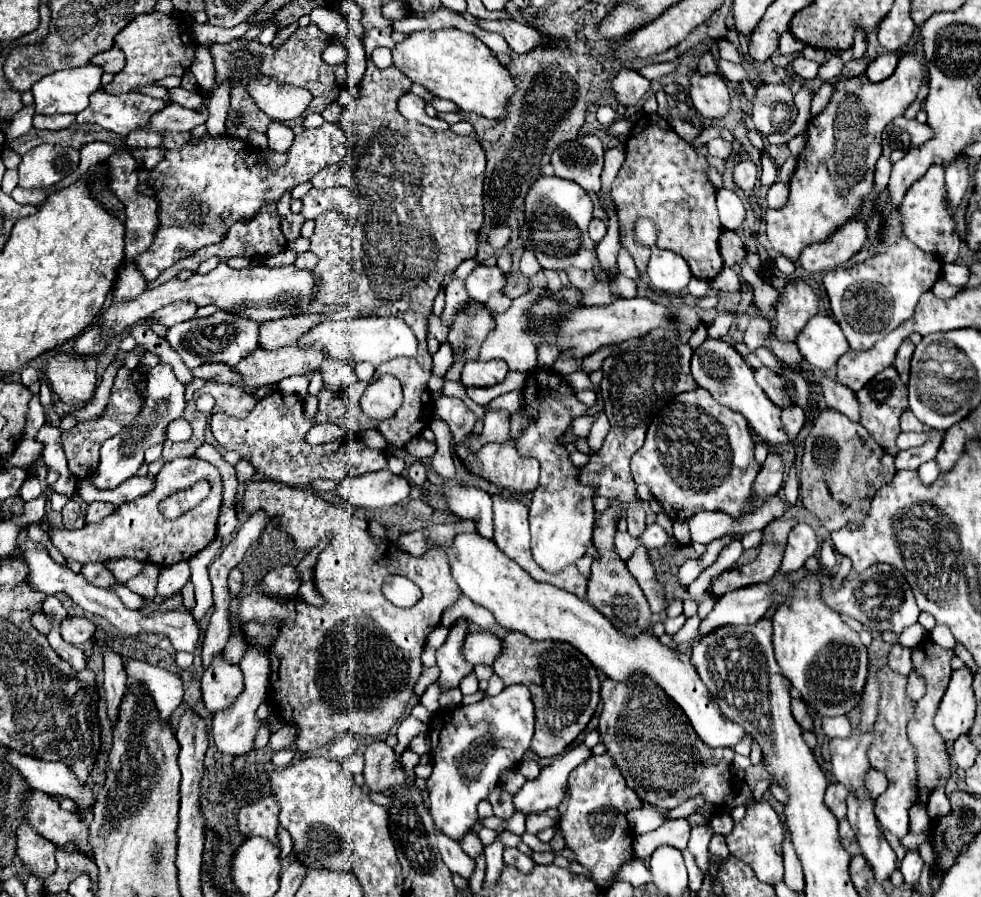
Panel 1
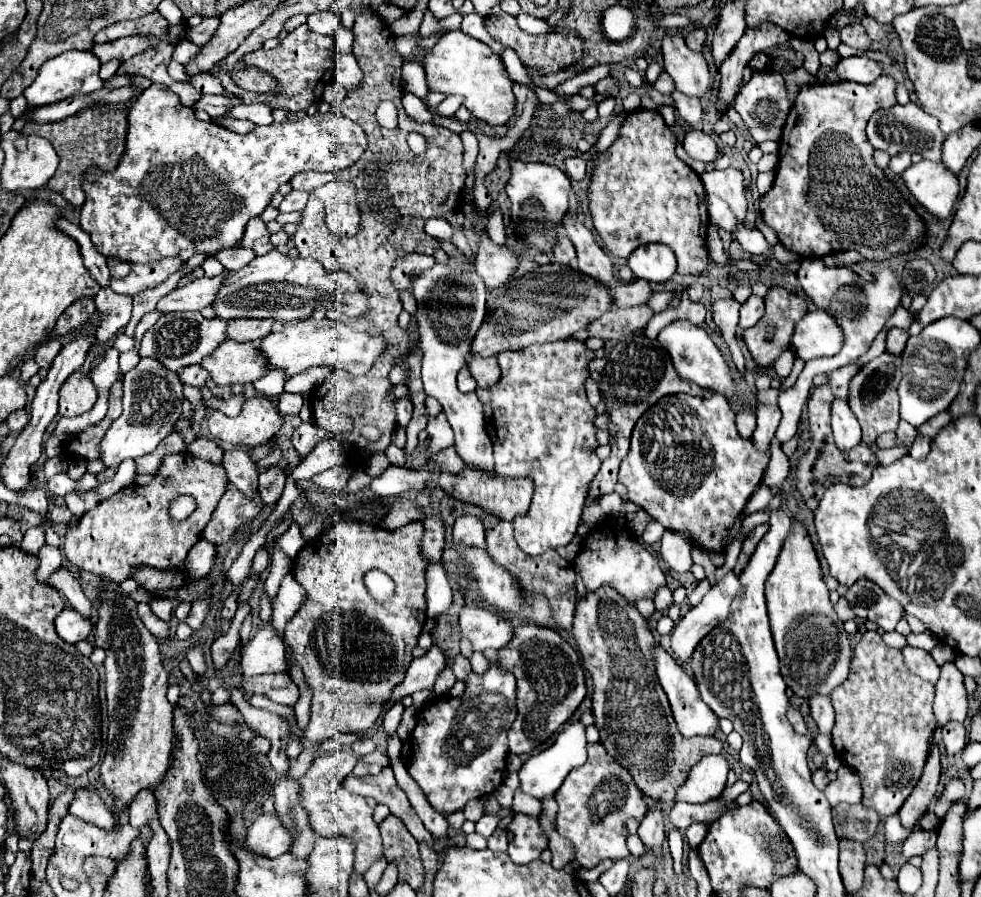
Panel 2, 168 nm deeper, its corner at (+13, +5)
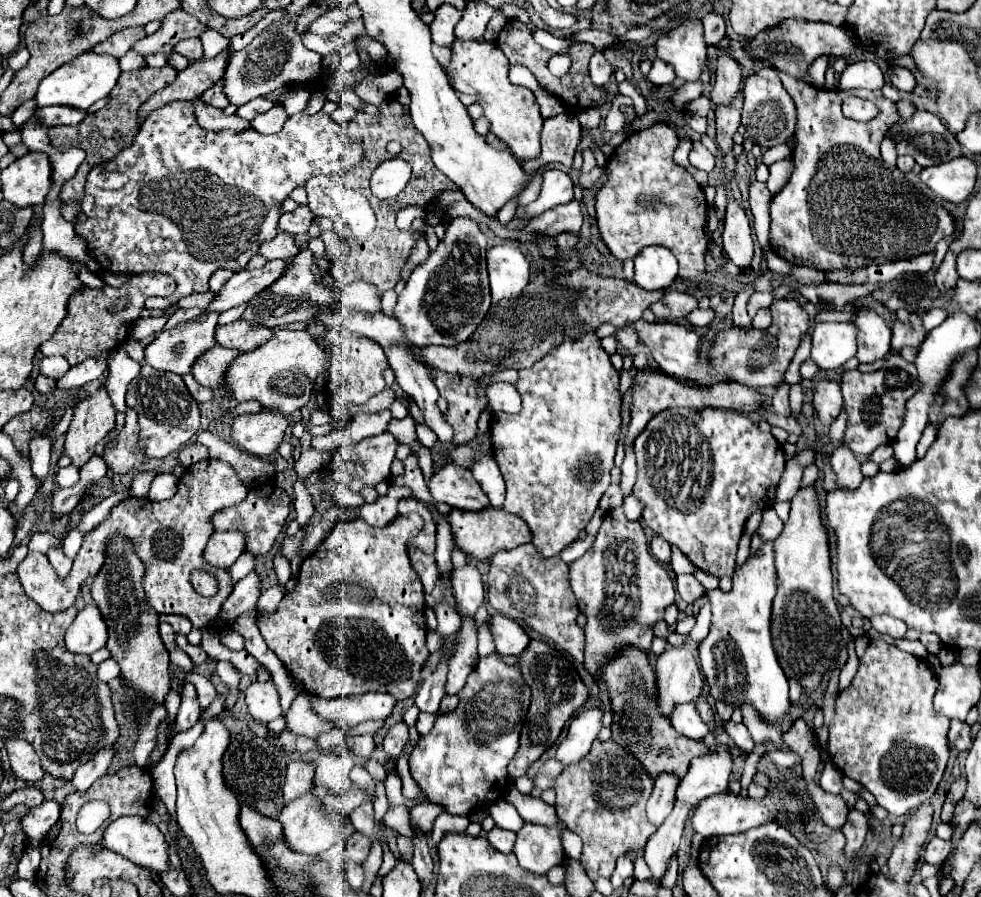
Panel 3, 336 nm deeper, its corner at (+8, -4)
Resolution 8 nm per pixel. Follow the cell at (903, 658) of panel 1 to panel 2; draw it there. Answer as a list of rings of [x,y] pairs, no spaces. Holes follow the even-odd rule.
[[[891,631],[891,633],[883,633],[883,641],[887,643],[887,647],[893,647],[893,649],[903,649],[907,645],[905,637],[899,635],[897,631]]]

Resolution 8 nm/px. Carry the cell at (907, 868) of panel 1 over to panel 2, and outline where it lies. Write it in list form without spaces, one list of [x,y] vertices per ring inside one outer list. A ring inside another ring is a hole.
[[[917,829],[917,831],[903,843],[901,853],[899,853],[899,861],[901,861],[901,863],[907,863],[913,855],[923,855],[923,853],[929,851],[931,847],[935,847],[935,841],[937,841],[937,833]]]

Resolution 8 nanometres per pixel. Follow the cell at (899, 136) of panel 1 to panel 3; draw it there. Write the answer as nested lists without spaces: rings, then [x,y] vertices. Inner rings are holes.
[[[918,110],[912,120],[894,124],[890,134],[898,144],[898,154],[914,156],[916,164],[922,168],[950,162],[962,154],[956,138],[932,112]]]

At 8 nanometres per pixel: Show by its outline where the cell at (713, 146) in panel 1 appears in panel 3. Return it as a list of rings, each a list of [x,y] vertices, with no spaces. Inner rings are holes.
[[[694,142],[692,144],[692,150],[688,154],[688,160],[698,170],[704,170],[704,172],[712,172],[714,170],[714,156],[700,142]]]

